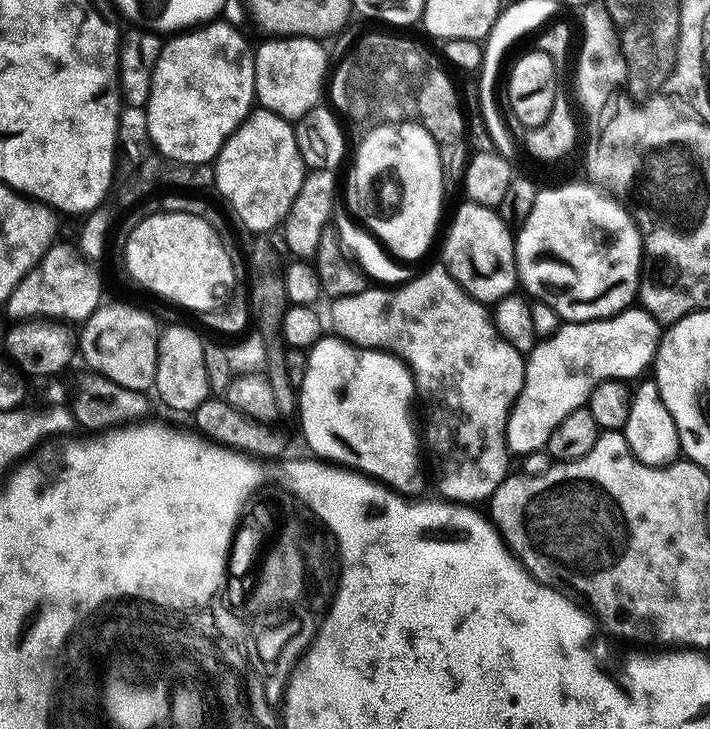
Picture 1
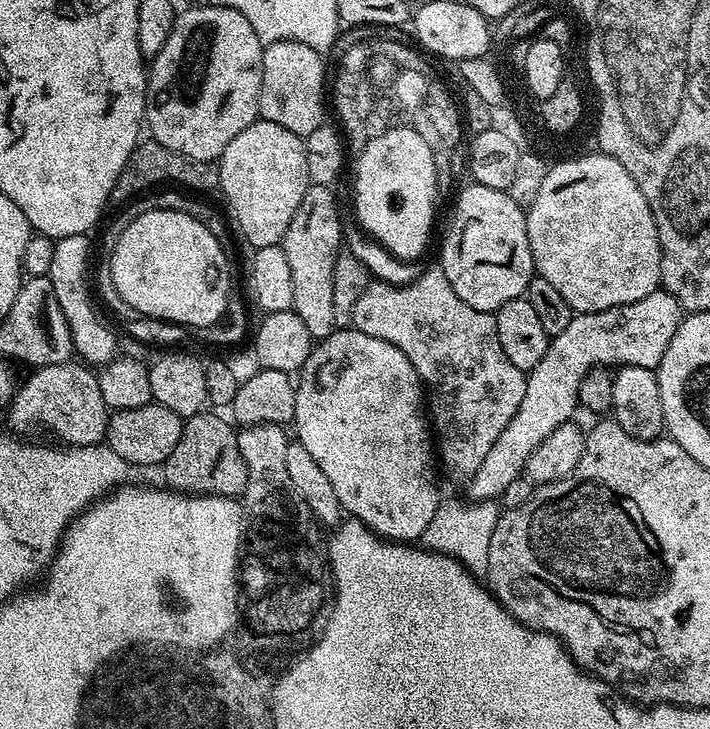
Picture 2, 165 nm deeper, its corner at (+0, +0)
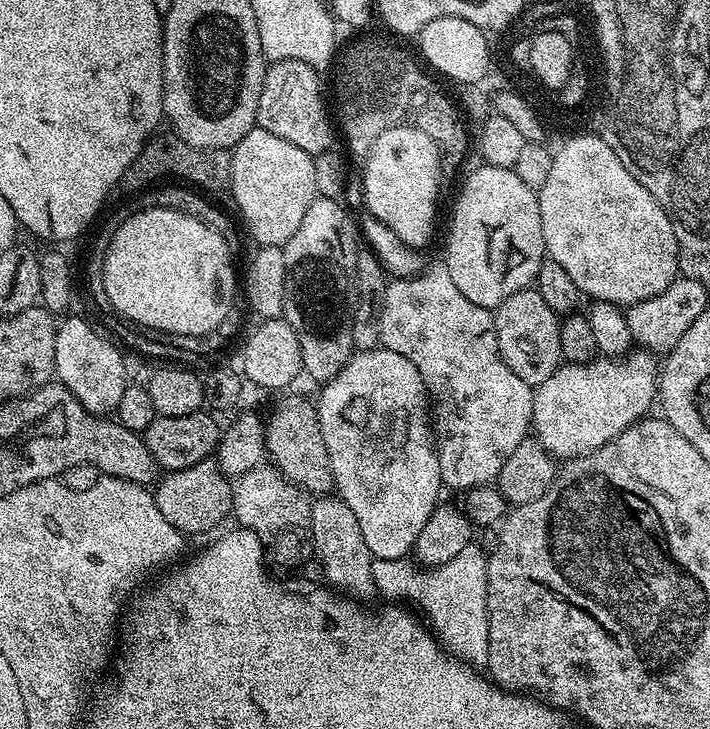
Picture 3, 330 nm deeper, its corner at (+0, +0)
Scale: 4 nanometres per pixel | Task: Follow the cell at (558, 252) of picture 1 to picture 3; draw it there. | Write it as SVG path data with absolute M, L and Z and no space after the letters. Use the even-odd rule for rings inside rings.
M599 135L576 136L573 140L566 141L560 149L555 149L550 166L550 175L546 178L546 186L538 189L538 195L540 213L542 214L542 238L544 239L544 251L547 259L558 262L558 266L562 266L562 270L566 270L566 274L570 274L570 278L574 278L574 286L578 286L580 293L587 299L589 296L589 301L631 306L643 300L660 296L662 290L669 288L678 279L681 258L680 247L678 246L678 238L674 234L674 226L670 222L666 210L662 210L662 206L654 198L654 194L650 194L650 190L646 190L646 186L642 186L642 182L638 182L638 178L634 178L634 174L630 174L630 170L626 170L626 166L622 166L618 154L614 154L612 147Z

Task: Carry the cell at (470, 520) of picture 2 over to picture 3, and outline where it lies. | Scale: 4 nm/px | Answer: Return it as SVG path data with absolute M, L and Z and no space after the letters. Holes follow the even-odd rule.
M475 543L468 544L455 558L450 558L450 562L437 568L423 567L412 558L373 559L372 568L376 592L388 599L385 601L417 604L412 606L423 613L436 639L447 651L459 656L466 664L484 666L488 663L490 638L488 556L476 547Z

